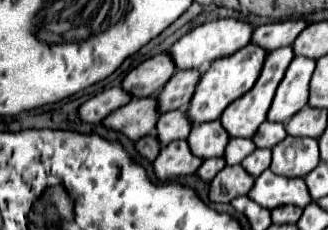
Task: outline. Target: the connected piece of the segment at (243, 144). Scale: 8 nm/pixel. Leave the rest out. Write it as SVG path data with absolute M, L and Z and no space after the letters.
M231 138L231 142L227 144L227 150L223 152L223 158L225 158L225 164L233 166L233 164L239 164L245 156L249 156L251 152L255 150L255 144L247 138Z

